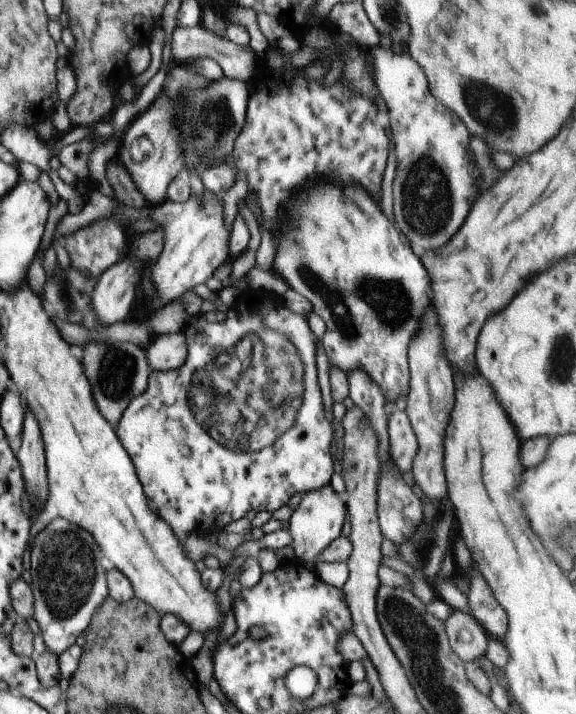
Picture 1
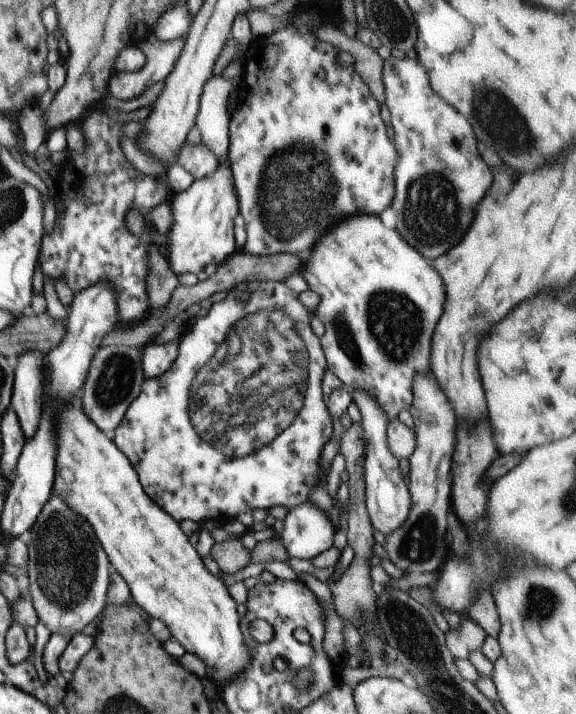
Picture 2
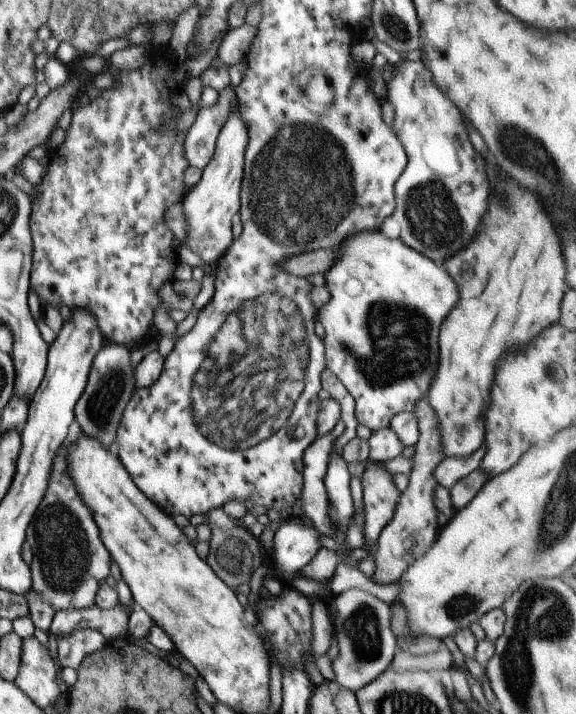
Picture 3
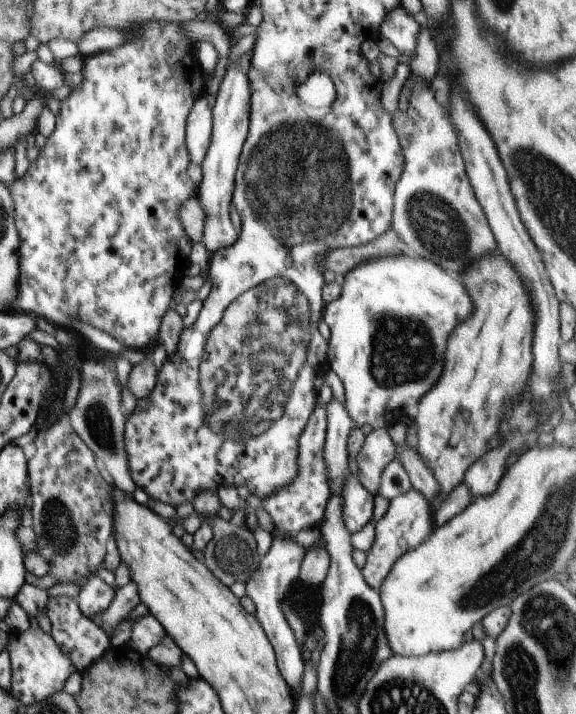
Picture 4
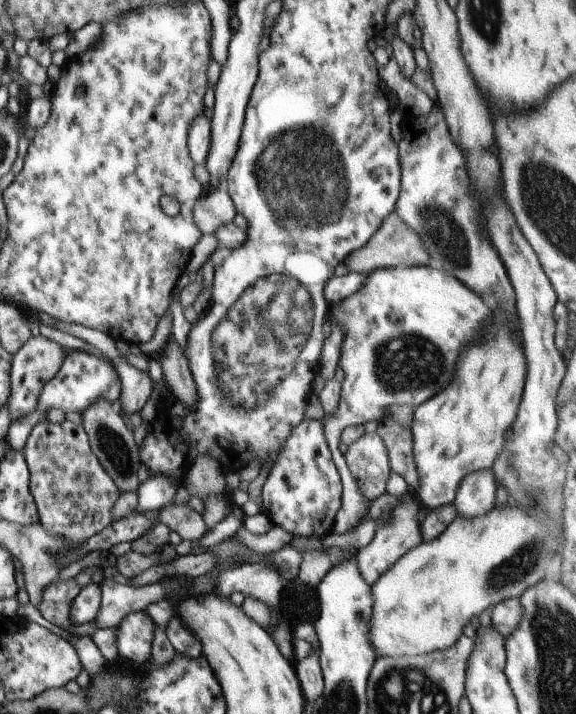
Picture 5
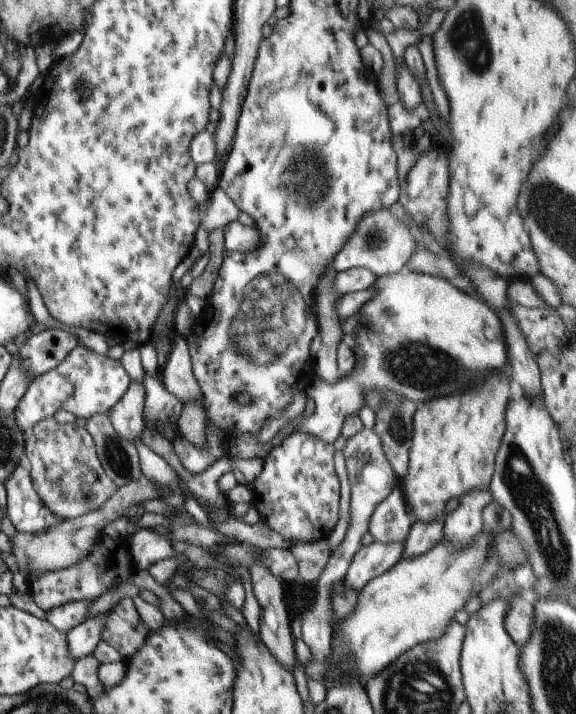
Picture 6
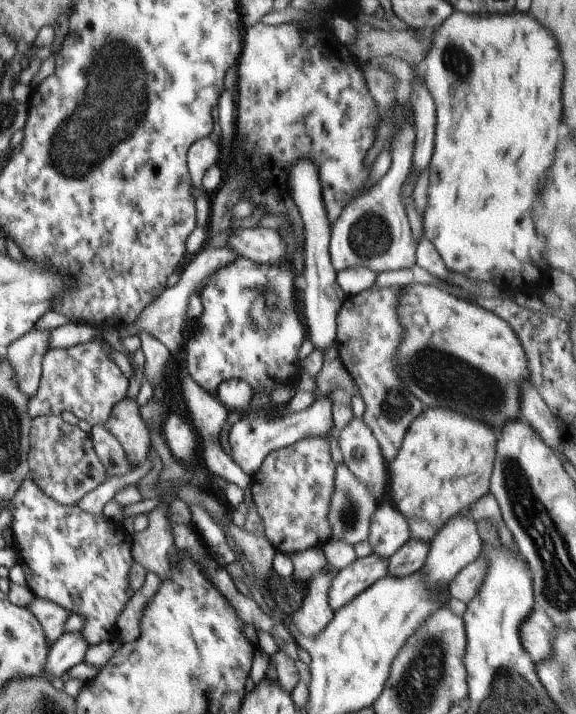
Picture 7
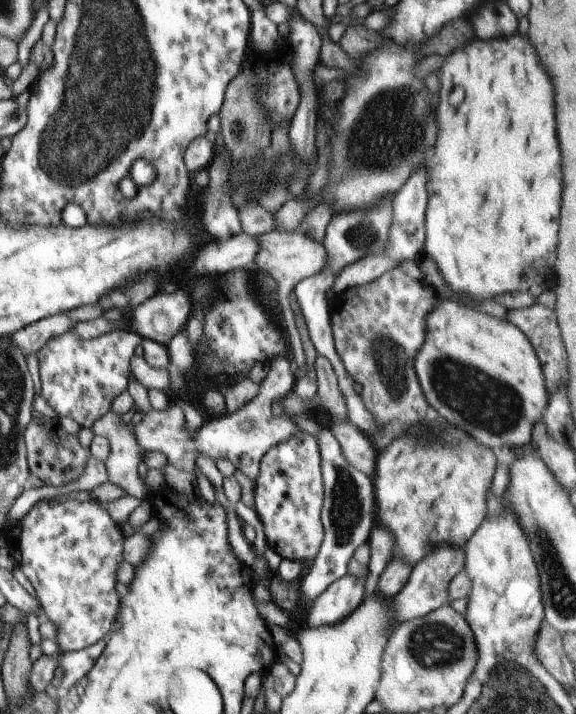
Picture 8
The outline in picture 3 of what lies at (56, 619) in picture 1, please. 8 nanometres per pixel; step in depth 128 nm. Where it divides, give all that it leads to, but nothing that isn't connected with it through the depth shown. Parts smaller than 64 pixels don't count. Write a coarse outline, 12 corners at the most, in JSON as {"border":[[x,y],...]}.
{"border":[[68,445],[24,538],[54,614],[95,605],[110,555],[66,475]]}

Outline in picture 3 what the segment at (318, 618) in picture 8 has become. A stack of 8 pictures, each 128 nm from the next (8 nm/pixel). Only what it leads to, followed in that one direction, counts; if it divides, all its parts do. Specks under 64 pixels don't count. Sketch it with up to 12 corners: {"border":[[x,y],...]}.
{"border":[[425,396],[408,486],[373,557],[377,586],[397,581],[437,532],[433,468],[444,460]]}

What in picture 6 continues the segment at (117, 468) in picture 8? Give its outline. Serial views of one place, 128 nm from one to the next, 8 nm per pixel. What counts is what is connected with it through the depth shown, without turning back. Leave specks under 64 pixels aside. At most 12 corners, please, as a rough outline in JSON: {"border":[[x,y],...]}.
{"border":[[130,380],[107,412],[130,443],[145,428],[143,385]]}

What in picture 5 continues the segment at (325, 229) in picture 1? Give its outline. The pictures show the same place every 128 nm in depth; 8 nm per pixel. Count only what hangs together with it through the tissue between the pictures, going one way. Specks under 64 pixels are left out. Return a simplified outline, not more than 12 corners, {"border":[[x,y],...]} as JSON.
{"border":[[429,264],[375,268],[329,307],[343,332],[320,421],[341,483],[332,532],[368,508],[346,427],[453,376],[489,310]]}

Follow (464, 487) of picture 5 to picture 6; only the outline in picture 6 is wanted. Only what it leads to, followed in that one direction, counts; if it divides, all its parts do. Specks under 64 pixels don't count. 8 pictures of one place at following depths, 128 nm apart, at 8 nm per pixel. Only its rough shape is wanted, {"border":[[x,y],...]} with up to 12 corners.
{"border":[[488,488],[463,493],[442,520],[442,538],[468,545],[481,531]]}

